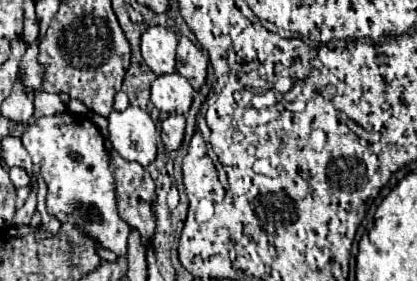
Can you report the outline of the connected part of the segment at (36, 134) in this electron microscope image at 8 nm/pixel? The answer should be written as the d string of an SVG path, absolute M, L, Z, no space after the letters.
M71 112L41 116L29 124L21 136L21 142L27 148L31 160L39 166L39 172L49 188L49 214L55 214L59 222L81 226L91 238L99 242L99 246L113 250L117 256L123 256L127 252L127 236L131 228L129 224L123 224L123 218L117 212L115 180L109 170L105 140L91 118Z

